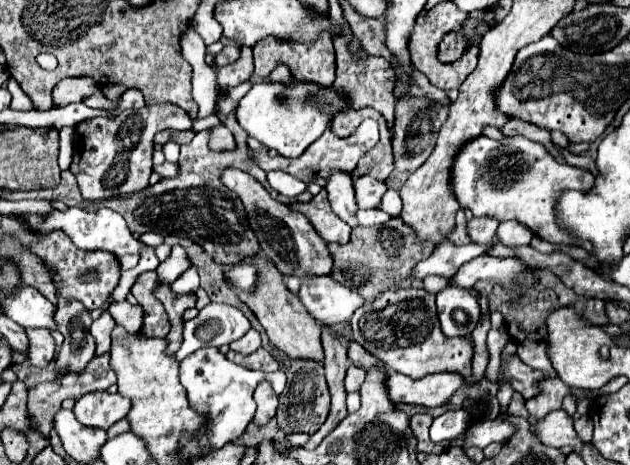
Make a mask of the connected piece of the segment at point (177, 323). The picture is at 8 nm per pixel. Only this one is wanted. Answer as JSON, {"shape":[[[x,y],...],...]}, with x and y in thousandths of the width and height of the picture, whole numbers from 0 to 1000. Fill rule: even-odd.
{"shape":[[[249,611],[243,624],[246,641],[262,658],[271,692],[271,714],[265,718],[265,761],[278,761],[290,735],[290,671],[306,662],[313,649],[310,632],[278,632],[268,611]]]}

